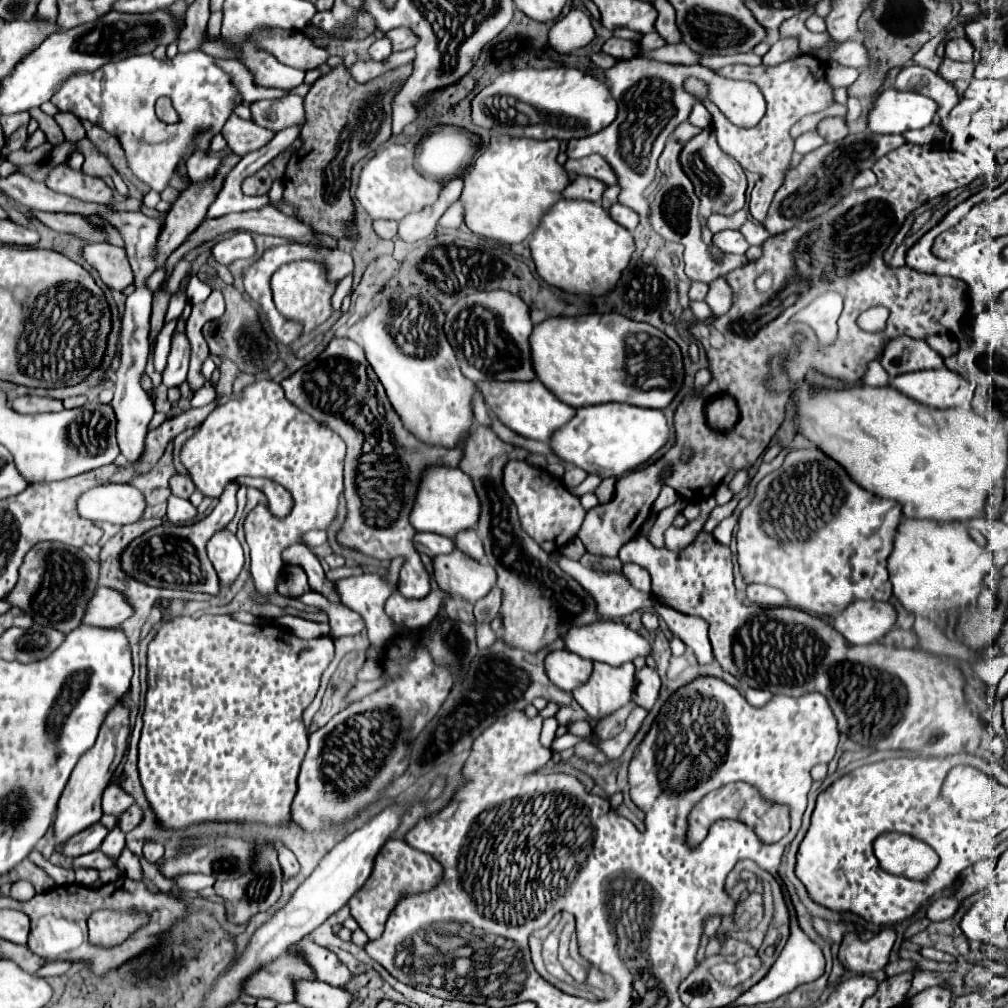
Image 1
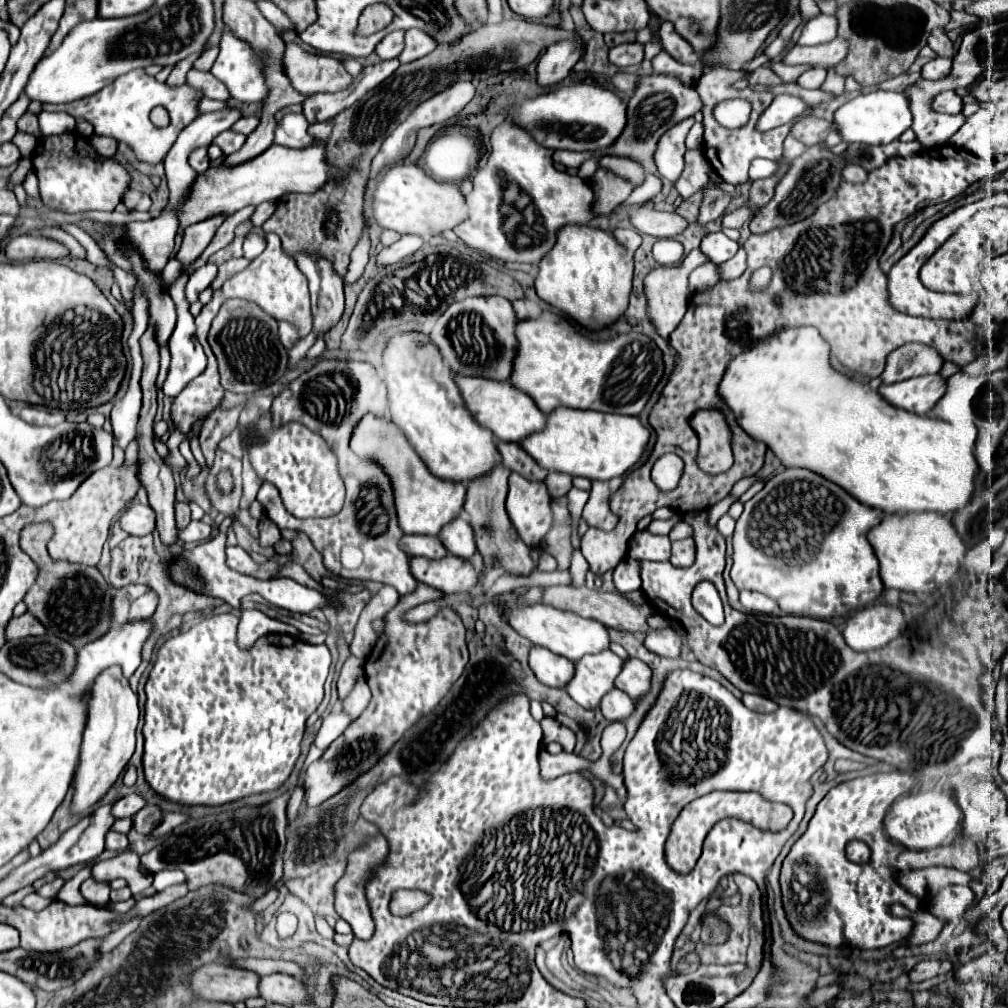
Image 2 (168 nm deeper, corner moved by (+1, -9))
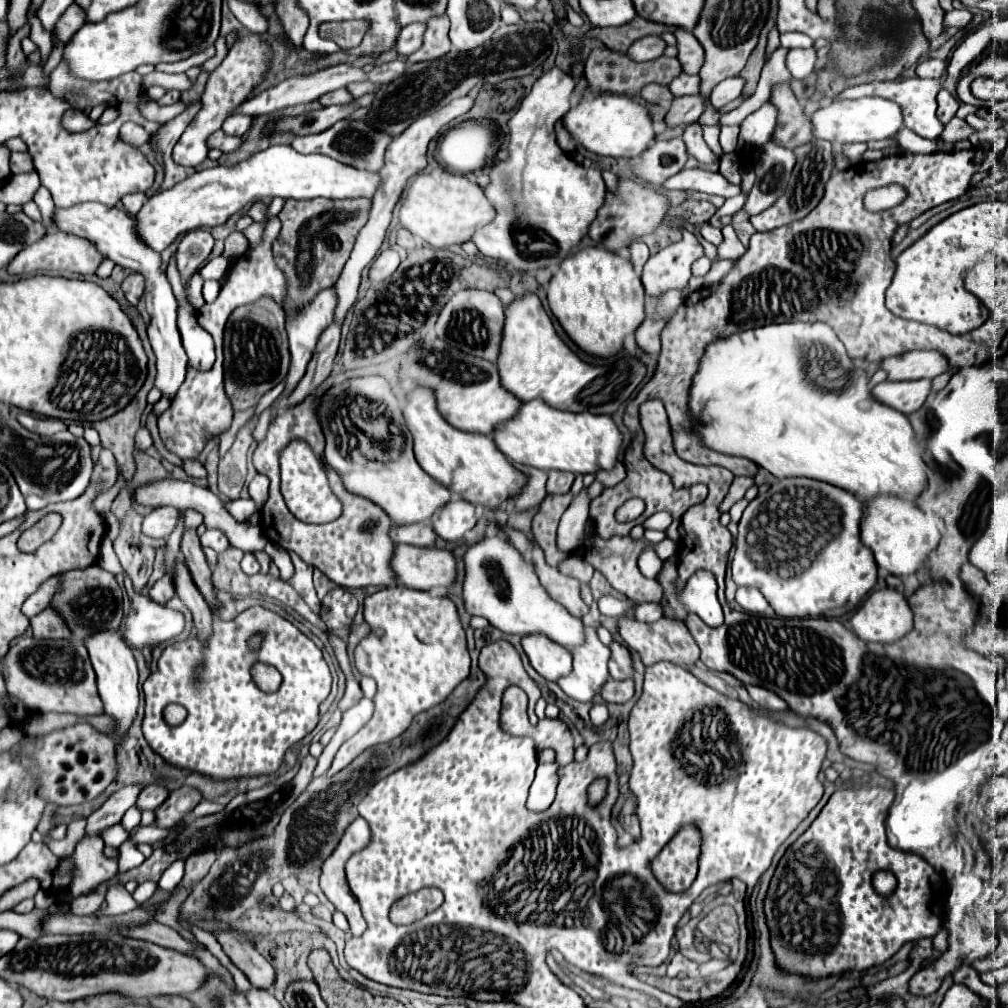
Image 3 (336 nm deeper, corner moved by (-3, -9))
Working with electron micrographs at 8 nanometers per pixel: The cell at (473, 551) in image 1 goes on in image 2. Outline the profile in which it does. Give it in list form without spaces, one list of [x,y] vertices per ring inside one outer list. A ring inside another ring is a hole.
[[[460,517],[456,521],[452,521],[452,525],[446,525],[440,531],[440,541],[448,549],[448,553],[452,553],[456,557],[470,559],[476,553],[472,527],[468,525],[468,521],[464,521]]]

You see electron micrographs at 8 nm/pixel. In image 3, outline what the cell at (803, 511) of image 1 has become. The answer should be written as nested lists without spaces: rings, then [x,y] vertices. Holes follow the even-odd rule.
[[[806,477],[780,479],[760,491],[742,513],[734,541],[734,557],[730,561],[732,579],[736,585],[760,589],[778,617],[804,619],[844,615],[856,609],[876,583],[876,561],[872,551],[860,541],[862,517],[864,503],[840,487]]]

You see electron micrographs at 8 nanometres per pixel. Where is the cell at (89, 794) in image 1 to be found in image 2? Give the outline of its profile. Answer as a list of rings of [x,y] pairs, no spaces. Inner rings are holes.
[[[112,667],[100,673],[100,679],[96,679],[96,685],[92,685],[88,701],[88,723],[84,729],[80,765],[74,775],[74,797],[70,803],[70,813],[80,815],[82,811],[94,807],[126,769],[136,745],[134,733],[138,717],[138,697],[130,689],[128,681],[124,681],[120,669]]]

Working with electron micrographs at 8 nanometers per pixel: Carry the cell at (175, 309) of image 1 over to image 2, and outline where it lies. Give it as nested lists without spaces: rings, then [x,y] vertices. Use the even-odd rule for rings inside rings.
[[[167,346],[160,347],[160,369],[156,380],[156,386],[158,389],[162,389],[163,383],[168,375],[170,366],[170,353]]]

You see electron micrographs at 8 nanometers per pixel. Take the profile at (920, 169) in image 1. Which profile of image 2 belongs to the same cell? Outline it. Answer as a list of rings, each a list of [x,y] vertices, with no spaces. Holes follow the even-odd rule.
[[[946,147],[924,149],[912,157],[894,157],[886,165],[870,171],[864,185],[842,181],[836,199],[822,205],[812,217],[784,229],[774,229],[772,233],[752,235],[744,243],[744,251],[748,253],[746,273],[730,281],[720,281],[704,293],[694,293],[688,313],[670,333],[670,343],[680,359],[660,403],[650,413],[650,425],[658,433],[656,447],[650,461],[632,471],[610,497],[610,509],[618,515],[618,525],[608,533],[589,527],[581,538],[580,549],[590,563],[590,571],[604,575],[616,569],[628,553],[628,541],[636,531],[636,523],[654,513],[654,509],[670,507],[676,513],[704,511],[724,499],[736,481],[760,471],[768,447],[740,429],[736,413],[718,393],[728,363],[740,355],[738,345],[752,347],[770,333],[812,325],[818,327],[830,345],[830,355],[848,371],[868,379],[880,377],[890,351],[912,341],[934,347],[946,361],[958,367],[980,357],[986,349],[988,329],[996,329],[996,323],[988,319],[984,309],[978,311],[977,306],[968,318],[958,321],[922,319],[896,311],[888,301],[888,277],[880,271],[878,259],[890,243],[898,221],[928,205],[950,201],[978,179],[994,177],[994,173],[994,163],[982,161],[980,157],[966,157],[962,151]],[[764,265],[772,269],[770,287],[762,295],[750,295],[750,275]],[[698,409],[720,409],[732,425],[734,465],[726,473],[708,475],[696,463],[698,437],[690,427],[690,417]],[[664,453],[676,453],[684,459],[684,475],[678,487],[668,493],[662,493],[650,479],[654,461]]]

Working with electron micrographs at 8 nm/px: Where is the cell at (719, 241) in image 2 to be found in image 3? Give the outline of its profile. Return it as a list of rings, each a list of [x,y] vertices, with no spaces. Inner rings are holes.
[[[708,221],[700,225],[700,233],[702,233],[702,237],[704,237],[706,241],[710,241],[710,243],[714,243],[714,245],[720,245],[720,243],[722,243],[722,231],[720,231],[718,227],[712,227]]]

